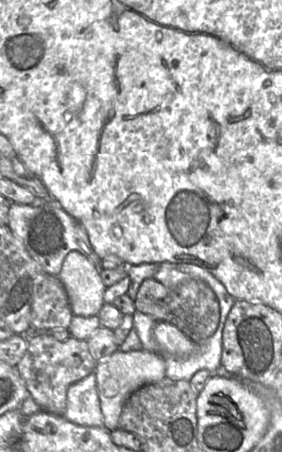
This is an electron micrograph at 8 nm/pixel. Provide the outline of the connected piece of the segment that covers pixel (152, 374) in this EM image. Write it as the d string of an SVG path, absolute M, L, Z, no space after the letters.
M145 349L135 351L115 351L98 360L95 366L100 407L104 417L104 427L108 431L118 428L123 406L132 392L139 387L156 383L166 377L164 355Z

